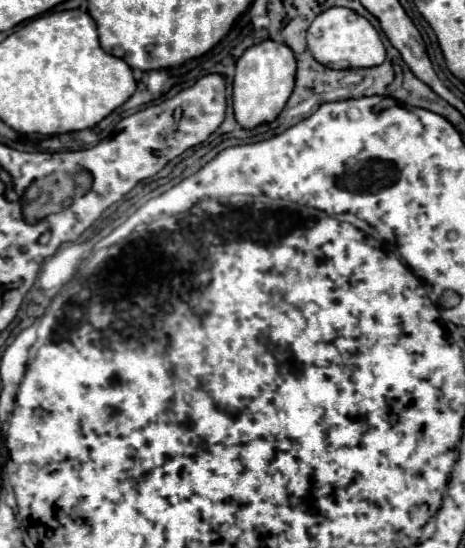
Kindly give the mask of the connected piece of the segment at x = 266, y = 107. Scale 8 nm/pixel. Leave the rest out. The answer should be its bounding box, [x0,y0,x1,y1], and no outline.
[233,41,295,129]

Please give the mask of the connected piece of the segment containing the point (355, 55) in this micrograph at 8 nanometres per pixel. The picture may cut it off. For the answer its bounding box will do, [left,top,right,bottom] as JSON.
[307,7,385,69]

